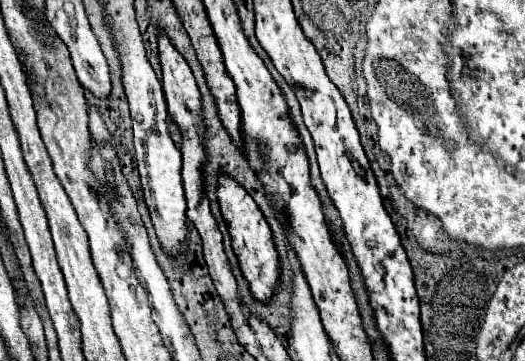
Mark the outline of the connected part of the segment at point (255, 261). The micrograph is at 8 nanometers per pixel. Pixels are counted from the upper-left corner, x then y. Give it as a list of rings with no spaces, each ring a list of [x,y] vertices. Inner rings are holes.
[[[222,173],[218,177],[218,189],[216,189],[216,197],[218,197],[218,205],[220,205],[220,213],[228,225],[230,237],[232,237],[232,249],[240,261],[240,269],[244,273],[244,277],[250,283],[250,291],[256,299],[260,301],[270,301],[276,287],[278,287],[278,253],[274,251],[274,241],[272,241],[272,233],[270,227],[262,215],[262,211],[258,209],[258,205],[254,203],[254,199],[246,193],[244,187],[240,187],[230,175]]]

